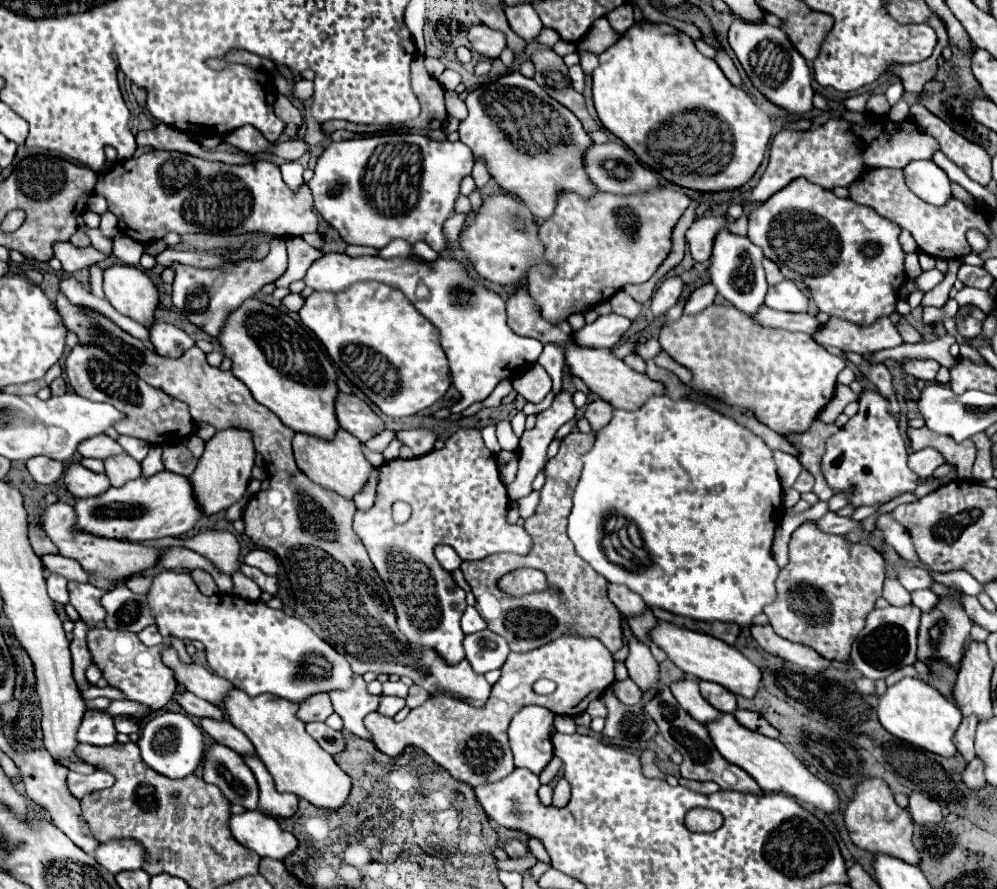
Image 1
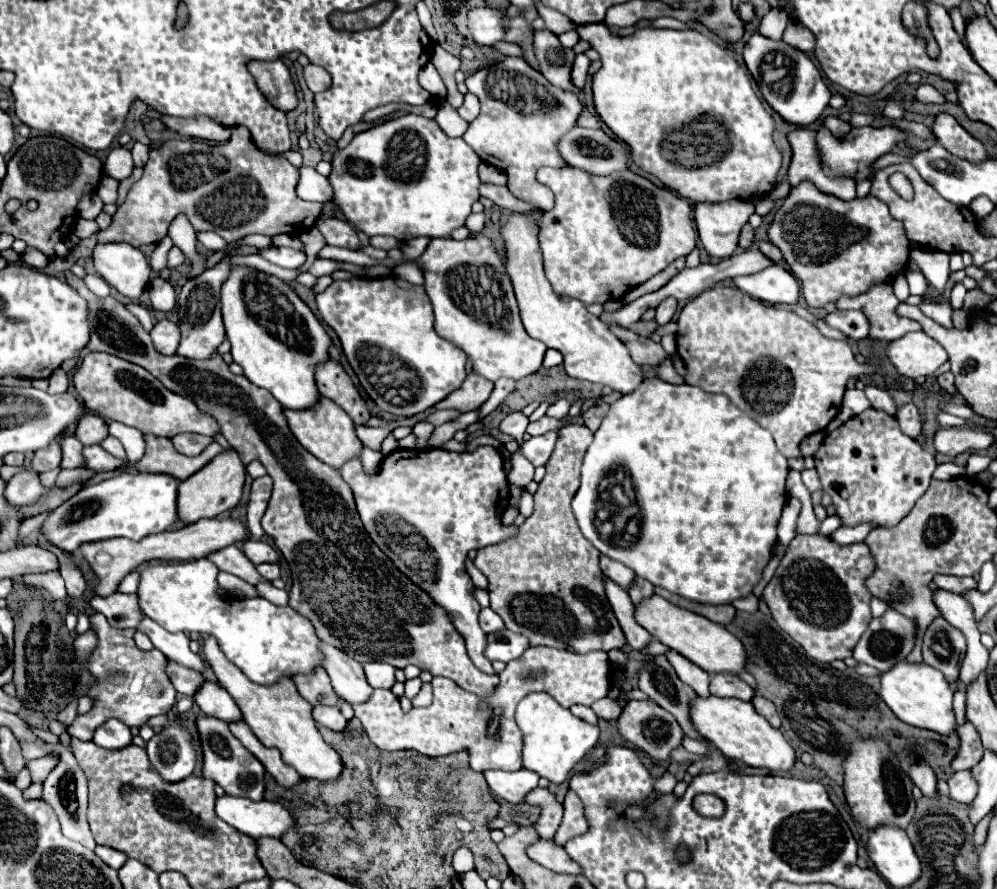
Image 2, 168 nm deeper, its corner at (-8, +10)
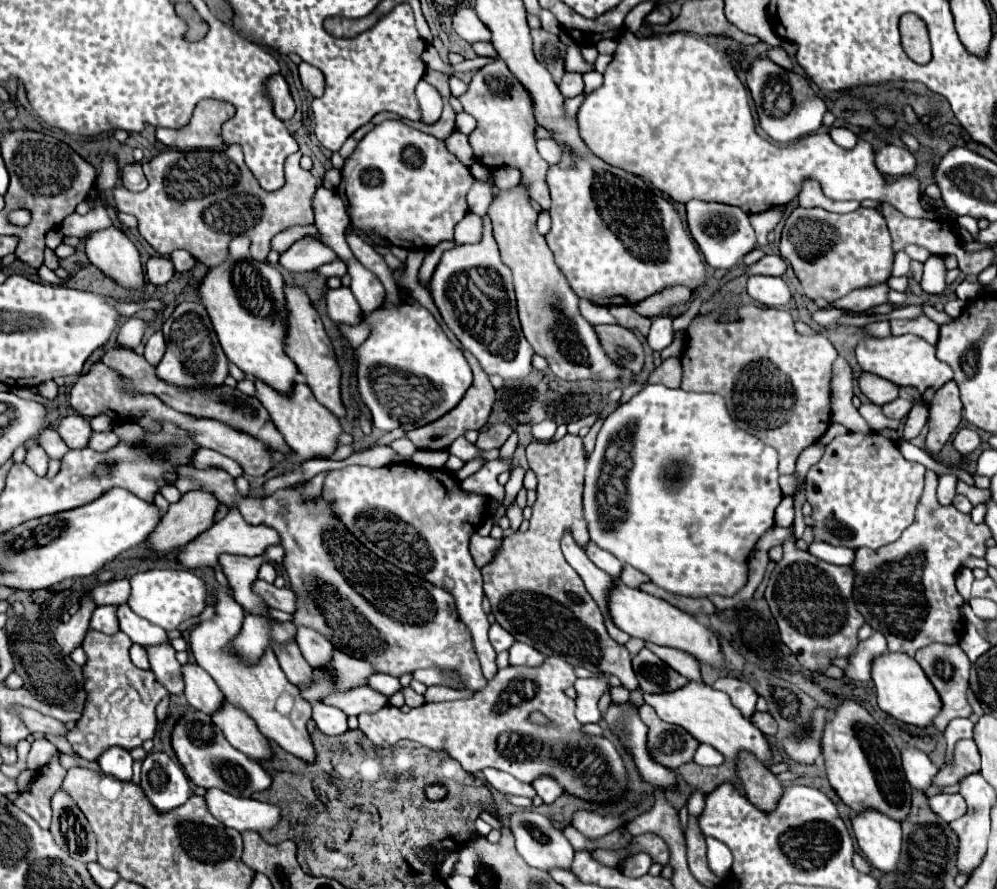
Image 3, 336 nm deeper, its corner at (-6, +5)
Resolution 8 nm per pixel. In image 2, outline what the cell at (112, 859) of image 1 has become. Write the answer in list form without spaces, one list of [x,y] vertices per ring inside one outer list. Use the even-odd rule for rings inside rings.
[[[98,845],[98,847],[94,849],[94,853],[96,853],[100,859],[104,859],[106,865],[110,865],[110,867],[114,867],[114,869],[120,869],[120,867],[128,861],[128,855],[124,855],[122,851],[116,851],[116,849],[112,849],[112,847],[104,847],[104,845]]]

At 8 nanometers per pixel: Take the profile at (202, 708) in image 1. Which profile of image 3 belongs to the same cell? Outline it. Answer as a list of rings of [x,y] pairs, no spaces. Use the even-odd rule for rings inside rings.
[[[156,644],[146,650],[150,668],[158,676],[158,680],[166,686],[170,694],[180,694],[184,690],[180,664],[176,660],[176,650],[170,644]]]

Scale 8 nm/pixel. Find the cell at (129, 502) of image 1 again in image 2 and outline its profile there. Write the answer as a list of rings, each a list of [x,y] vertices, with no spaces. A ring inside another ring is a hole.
[[[122,473],[118,477],[88,485],[64,501],[40,527],[50,543],[74,553],[86,541],[110,537],[142,539],[166,531],[178,519],[178,485],[180,481],[166,473]]]

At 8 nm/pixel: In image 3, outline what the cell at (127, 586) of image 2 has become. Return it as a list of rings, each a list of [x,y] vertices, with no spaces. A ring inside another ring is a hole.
[[[114,580],[114,582],[106,582],[106,584],[96,586],[90,594],[92,594],[96,606],[124,604],[130,594],[130,584],[128,584],[128,580]]]

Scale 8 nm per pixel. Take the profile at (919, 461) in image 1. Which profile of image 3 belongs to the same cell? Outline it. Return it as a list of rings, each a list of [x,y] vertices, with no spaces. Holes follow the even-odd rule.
[[[962,428],[956,436],[954,436],[954,448],[960,454],[970,454],[980,446],[980,436],[976,430],[972,428]]]

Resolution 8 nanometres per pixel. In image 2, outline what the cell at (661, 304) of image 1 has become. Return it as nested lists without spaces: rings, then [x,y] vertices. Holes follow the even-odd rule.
[[[664,299],[658,307],[656,307],[656,321],[658,321],[658,325],[664,325],[664,323],[668,323],[672,317],[674,317],[674,313],[676,313],[676,299]]]

